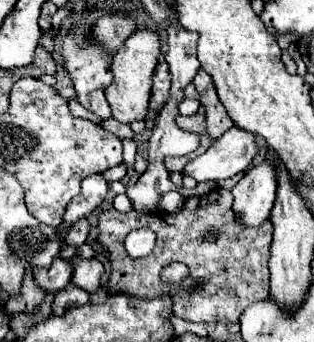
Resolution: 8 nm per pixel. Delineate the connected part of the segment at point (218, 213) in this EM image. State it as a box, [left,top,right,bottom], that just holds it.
[98,188,272,322]

